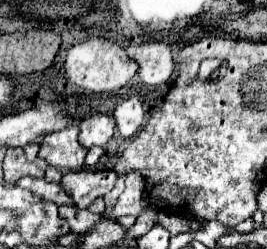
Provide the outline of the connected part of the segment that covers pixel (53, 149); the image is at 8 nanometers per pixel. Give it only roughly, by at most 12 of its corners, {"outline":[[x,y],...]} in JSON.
{"outline":[[78,124],[46,134],[38,158],[62,172],[80,170],[88,150]]}

